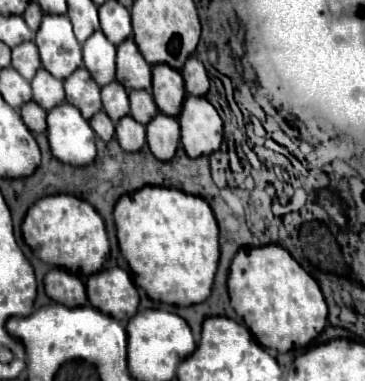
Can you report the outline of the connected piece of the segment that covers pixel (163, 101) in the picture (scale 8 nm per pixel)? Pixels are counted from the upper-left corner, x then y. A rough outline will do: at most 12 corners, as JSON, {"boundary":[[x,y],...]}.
{"boundary":[[153,66],[153,98],[177,118],[185,84],[171,66]]}

